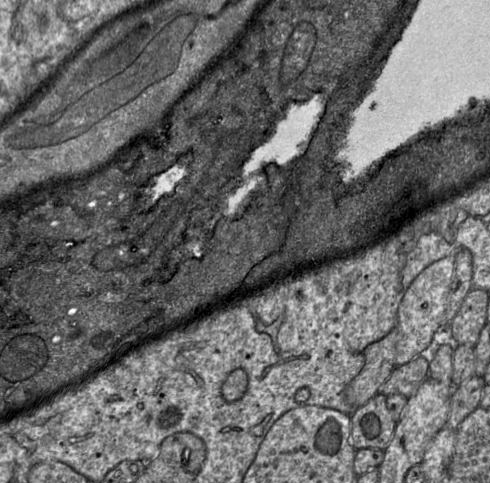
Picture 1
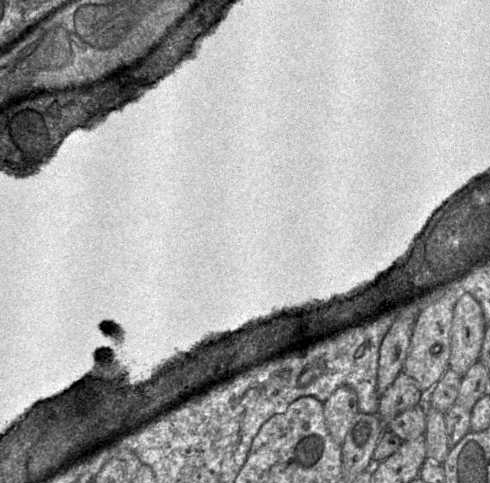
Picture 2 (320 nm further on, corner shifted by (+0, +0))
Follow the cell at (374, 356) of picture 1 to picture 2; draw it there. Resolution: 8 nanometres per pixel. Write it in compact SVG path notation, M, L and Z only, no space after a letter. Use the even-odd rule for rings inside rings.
M348 386L339 387L323 403L323 412L331 437L342 445L354 417L359 412L356 392Z

